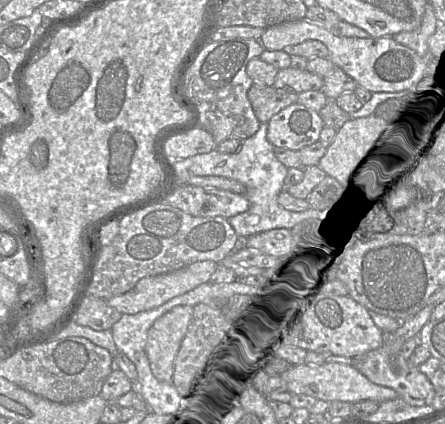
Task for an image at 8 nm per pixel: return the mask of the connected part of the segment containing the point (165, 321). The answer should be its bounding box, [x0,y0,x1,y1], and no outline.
[145,305,194,381]

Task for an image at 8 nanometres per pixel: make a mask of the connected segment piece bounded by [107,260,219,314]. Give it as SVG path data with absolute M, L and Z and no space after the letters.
M210 260L197 261L173 272L144 277L137 282L134 288L125 294L108 298L107 303L122 314L136 314L157 308L170 299L182 295L200 284L209 282L218 265L218 263Z

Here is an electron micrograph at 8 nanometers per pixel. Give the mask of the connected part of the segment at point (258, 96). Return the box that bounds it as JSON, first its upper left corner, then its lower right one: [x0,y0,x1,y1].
[248,85,297,123]

